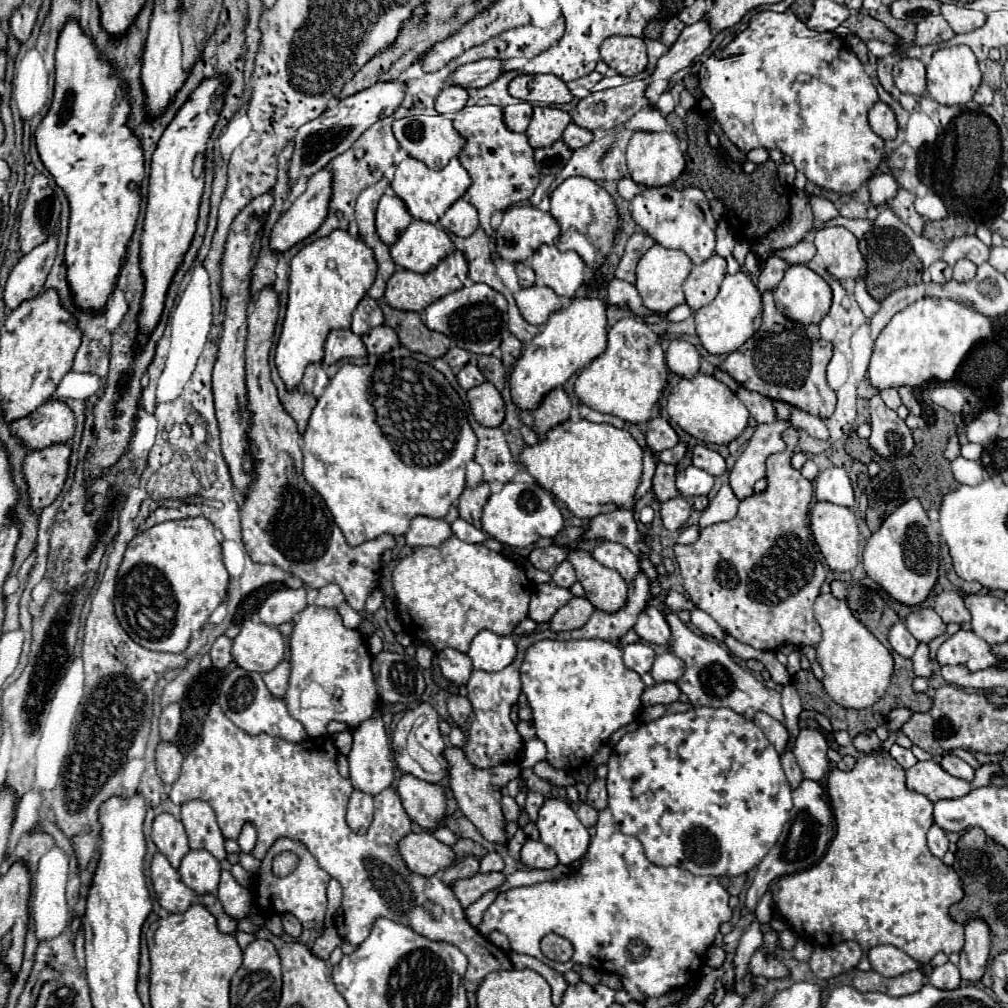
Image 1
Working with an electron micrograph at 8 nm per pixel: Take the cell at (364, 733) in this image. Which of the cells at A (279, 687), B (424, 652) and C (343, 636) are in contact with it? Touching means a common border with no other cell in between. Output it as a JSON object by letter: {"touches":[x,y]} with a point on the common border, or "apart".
{"A":"apart","B":"apart","C":{"touches":[365,719]}}

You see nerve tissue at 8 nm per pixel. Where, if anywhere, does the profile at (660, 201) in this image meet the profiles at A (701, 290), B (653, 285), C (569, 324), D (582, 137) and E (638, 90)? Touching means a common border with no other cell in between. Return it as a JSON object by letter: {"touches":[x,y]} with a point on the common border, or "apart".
{"A":{"touches":[704,260]},"B":{"touches":[678,249]},"C":"apart","D":"apart","E":"apart"}

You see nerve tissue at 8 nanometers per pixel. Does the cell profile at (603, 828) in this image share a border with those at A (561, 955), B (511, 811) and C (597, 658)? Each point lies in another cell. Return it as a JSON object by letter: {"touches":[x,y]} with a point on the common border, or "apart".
{"A":{"touches":[562,937]},"B":"apart","C":"apart"}

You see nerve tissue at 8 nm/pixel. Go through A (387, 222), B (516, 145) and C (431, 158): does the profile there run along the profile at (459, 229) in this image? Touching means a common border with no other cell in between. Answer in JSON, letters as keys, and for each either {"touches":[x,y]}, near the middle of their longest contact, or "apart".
{"A":"apart","B":{"touches":[474,207]},"C":"apart"}

